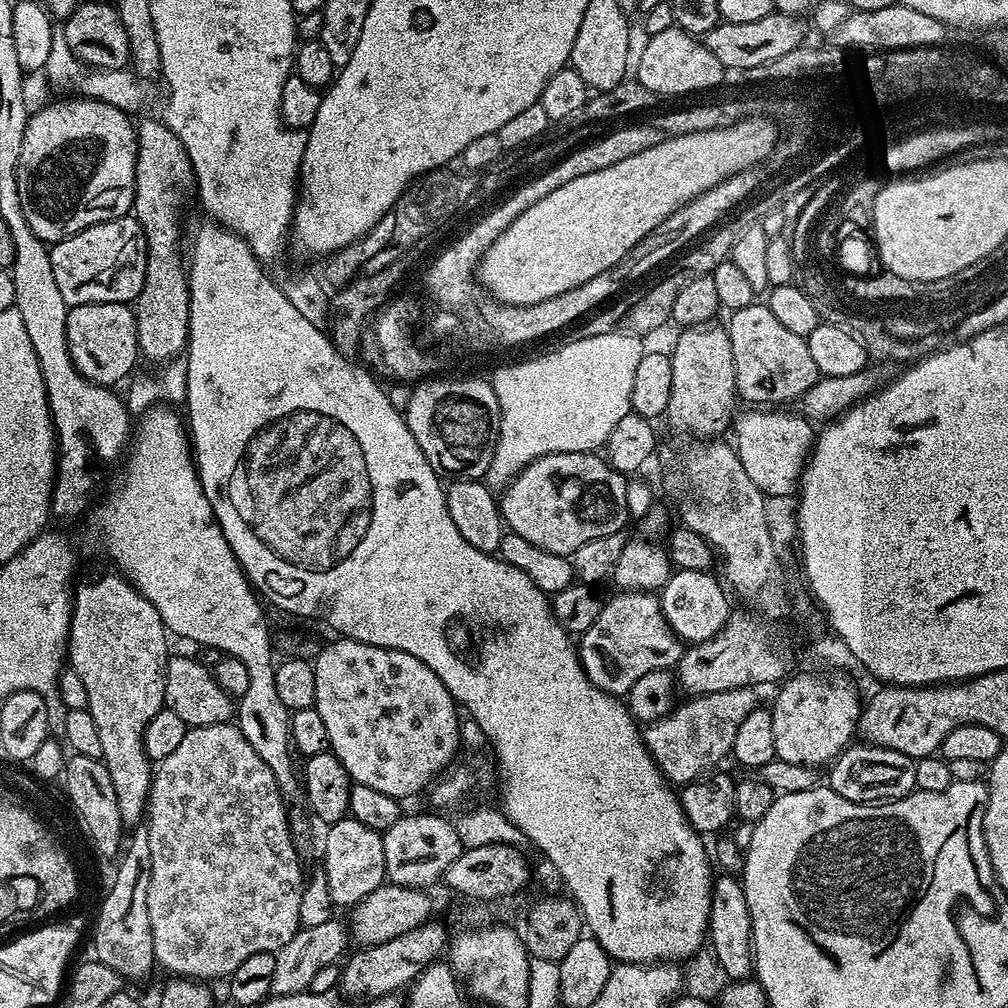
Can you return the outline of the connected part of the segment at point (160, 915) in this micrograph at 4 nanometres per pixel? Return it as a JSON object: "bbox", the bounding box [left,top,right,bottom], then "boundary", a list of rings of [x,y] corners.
{"bbox":[146,722,306,982],"boundary":[[[229,722],[229,723],[227,723],[227,724],[215,724],[215,725],[214,725],[214,726],[198,726],[198,727],[197,727],[197,728],[189,728],[189,730],[188,730],[188,733],[187,733],[187,734],[186,734],[186,738],[182,738],[182,742],[181,742],[181,743],[180,743],[180,744],[179,744],[179,746],[178,746],[178,747],[177,747],[177,748],[175,748],[175,749],[174,749],[174,751],[172,751],[172,752],[171,752],[171,753],[170,753],[170,754],[166,754],[166,758],[162,758],[162,759],[161,759],[161,760],[160,760],[160,761],[159,761],[159,762],[158,762],[158,763],[157,763],[157,764],[156,764],[156,765],[155,765],[155,768],[154,768],[154,771],[153,771],[153,773],[152,773],[152,789],[151,789],[151,790],[150,790],[150,794],[149,794],[149,795],[148,795],[148,807],[147,807],[147,809],[146,809],[146,827],[147,827],[147,829],[148,829],[148,833],[149,833],[149,834],[150,834],[150,890],[149,890],[149,891],[148,891],[148,893],[147,893],[147,894],[146,894],[146,910],[147,910],[147,911],[148,911],[148,913],[149,913],[149,914],[150,914],[150,934],[154,934],[154,954],[155,954],[155,955],[156,955],[156,962],[157,962],[157,965],[159,965],[159,967],[160,967],[160,968],[161,968],[161,969],[162,969],[162,968],[163,968],[163,967],[164,967],[164,968],[165,968],[165,970],[166,970],[166,971],[168,971],[168,972],[172,972],[172,973],[168,973],[168,974],[175,974],[175,975],[176,975],[176,976],[177,976],[177,977],[180,977],[180,978],[191,978],[191,979],[193,979],[193,980],[195,980],[195,981],[197,981],[197,982],[213,982],[213,981],[212,981],[212,980],[220,980],[220,979],[221,979],[221,980],[220,980],[220,981],[223,981],[223,980],[224,980],[224,979],[225,979],[225,978],[227,978],[227,977],[229,977],[229,976],[231,976],[231,975],[232,975],[232,972],[233,972],[233,971],[234,971],[234,970],[238,970],[238,966],[242,966],[242,962],[246,962],[246,958],[250,958],[250,954],[262,954],[262,953],[263,953],[263,952],[276,952],[276,951],[277,951],[277,950],[278,950],[278,949],[279,949],[279,948],[281,948],[281,947],[282,947],[282,946],[286,946],[286,942],[290,942],[290,938],[294,938],[294,934],[295,934],[295,933],[296,933],[296,932],[299,932],[299,931],[300,931],[300,929],[301,929],[301,926],[300,926],[300,911],[301,911],[301,910],[302,910],[302,894],[303,894],[303,893],[304,893],[304,889],[305,889],[305,887],[306,887],[306,872],[305,872],[305,874],[304,874],[304,872],[303,872],[303,870],[302,870],[302,869],[300,869],[300,856],[301,856],[301,853],[300,853],[300,852],[299,852],[299,851],[298,851],[298,849],[297,849],[297,847],[296,847],[296,844],[295,844],[295,842],[293,842],[293,841],[292,841],[292,831],[291,831],[291,830],[290,830],[290,826],[289,826],[289,825],[288,825],[288,808],[287,808],[287,807],[286,807],[286,801],[285,801],[285,799],[284,799],[284,796],[283,796],[283,795],[282,795],[282,794],[281,794],[281,792],[280,792],[280,791],[279,791],[279,790],[278,790],[278,782],[274,782],[274,774],[272,774],[272,773],[271,773],[271,772],[270,772],[270,766],[266,766],[266,762],[262,762],[262,758],[258,758],[258,753],[257,753],[257,751],[255,751],[255,750],[254,750],[254,746],[250,746],[250,742],[246,742],[246,738],[245,738],[245,737],[244,737],[244,735],[243,735],[243,734],[242,734],[242,730],[241,730],[241,729],[240,729],[240,727],[238,727],[238,726],[237,726],[237,725],[236,725],[236,724],[235,724],[235,723],[232,723],[232,722]]]}

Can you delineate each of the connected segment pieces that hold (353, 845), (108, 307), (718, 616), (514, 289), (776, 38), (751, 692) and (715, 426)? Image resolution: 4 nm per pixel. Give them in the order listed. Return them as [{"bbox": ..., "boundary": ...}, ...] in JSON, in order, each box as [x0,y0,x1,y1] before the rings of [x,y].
[{"bbox":[322,818,386,910],"boundary":[[[351,818],[327,825],[325,832],[328,833],[324,836],[322,871],[326,874],[326,886],[330,890],[333,905],[337,909],[348,910],[386,883],[384,837],[381,833],[370,830],[370,826],[362,826],[362,822]]]},{"bbox":[66,302,140,386],"boundary":[[[118,302],[71,306],[66,318],[66,342],[74,366],[87,380],[116,386],[131,374],[140,356],[136,313],[129,305]]]},{"bbox":[658,570,730,645],"boundary":[[[702,570],[673,571],[666,586],[658,593],[666,622],[674,630],[674,634],[689,645],[713,640],[718,630],[726,626],[730,615],[729,593],[725,585],[717,577],[716,581],[712,575],[711,571],[703,572]]]},{"bbox":[478,117,778,305],"boundary":[[[746,117],[744,120],[732,120],[731,122],[725,123],[721,128],[711,128],[710,130],[702,130],[701,132],[687,132],[681,136],[662,138],[658,143],[650,144],[647,148],[638,150],[638,154],[630,154],[630,158],[622,158],[622,162],[618,162],[614,166],[606,166],[602,170],[594,170],[594,174],[576,176],[572,182],[560,183],[558,190],[546,194],[546,198],[534,202],[534,206],[522,210],[522,214],[518,214],[518,218],[514,218],[514,222],[506,230],[502,230],[498,234],[498,238],[484,251],[484,255],[478,261],[478,276],[480,272],[481,282],[488,287],[488,292],[494,299],[501,300],[499,302],[501,305],[543,305],[558,294],[566,294],[566,290],[574,290],[574,286],[582,286],[582,282],[589,283],[590,278],[594,278],[606,270],[610,270],[627,252],[634,250],[634,246],[638,246],[651,232],[656,231],[663,220],[670,218],[670,214],[674,214],[680,208],[686,208],[691,200],[700,197],[702,193],[709,192],[712,189],[719,189],[720,183],[727,176],[735,177],[739,174],[738,172],[743,172],[743,174],[747,173],[750,168],[766,160],[771,152],[775,150],[777,139],[778,128],[772,120],[762,117]]]},{"bbox":[702,10,804,70],"boundary":[[[774,10],[766,14],[766,18],[758,18],[758,22],[730,22],[724,20],[714,26],[714,30],[707,32],[702,37],[706,50],[722,62],[725,70],[741,70],[748,67],[760,66],[764,62],[771,62],[776,58],[781,58],[782,54],[787,54],[795,47],[803,45],[804,24],[799,15]]]},{"bbox":[643,688,761,784],"boundary":[[[739,688],[693,696],[643,729],[644,744],[669,784],[689,784],[691,780],[698,780],[709,770],[715,769],[719,760],[729,759],[738,726],[742,726],[746,714],[761,703],[758,693],[756,688]]]},{"bbox":[666,322,738,438],"boundary":[[[709,322],[685,328],[679,334],[676,345],[670,348],[674,383],[670,386],[666,420],[678,431],[689,432],[692,438],[723,437],[734,420],[732,407],[738,404],[728,329],[723,323]]]}]

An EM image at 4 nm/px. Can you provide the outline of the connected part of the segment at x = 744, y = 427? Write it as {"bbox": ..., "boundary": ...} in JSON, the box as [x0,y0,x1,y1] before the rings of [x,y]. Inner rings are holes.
{"bbox":[734,406,818,497],"boundary":[[[752,406],[735,417],[734,432],[736,440],[734,447],[746,475],[762,490],[765,497],[788,496],[797,491],[800,477],[804,475],[804,465],[812,454],[812,445],[818,435],[813,421],[807,415],[788,410],[765,410],[760,406]]]}

